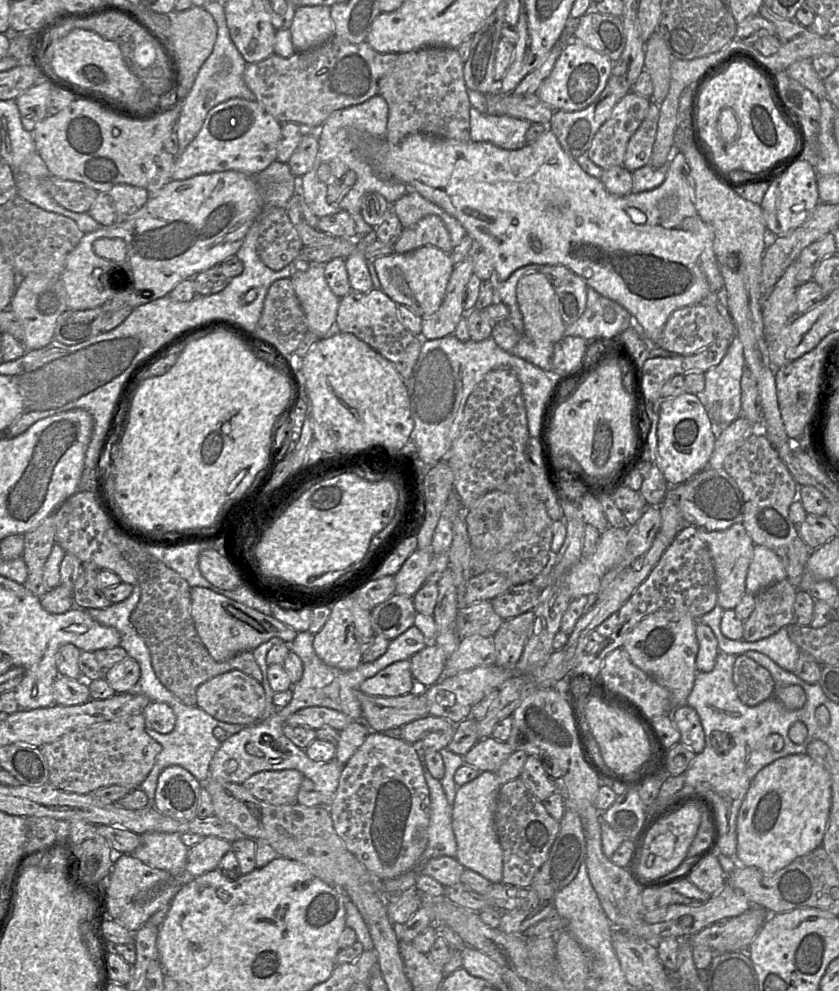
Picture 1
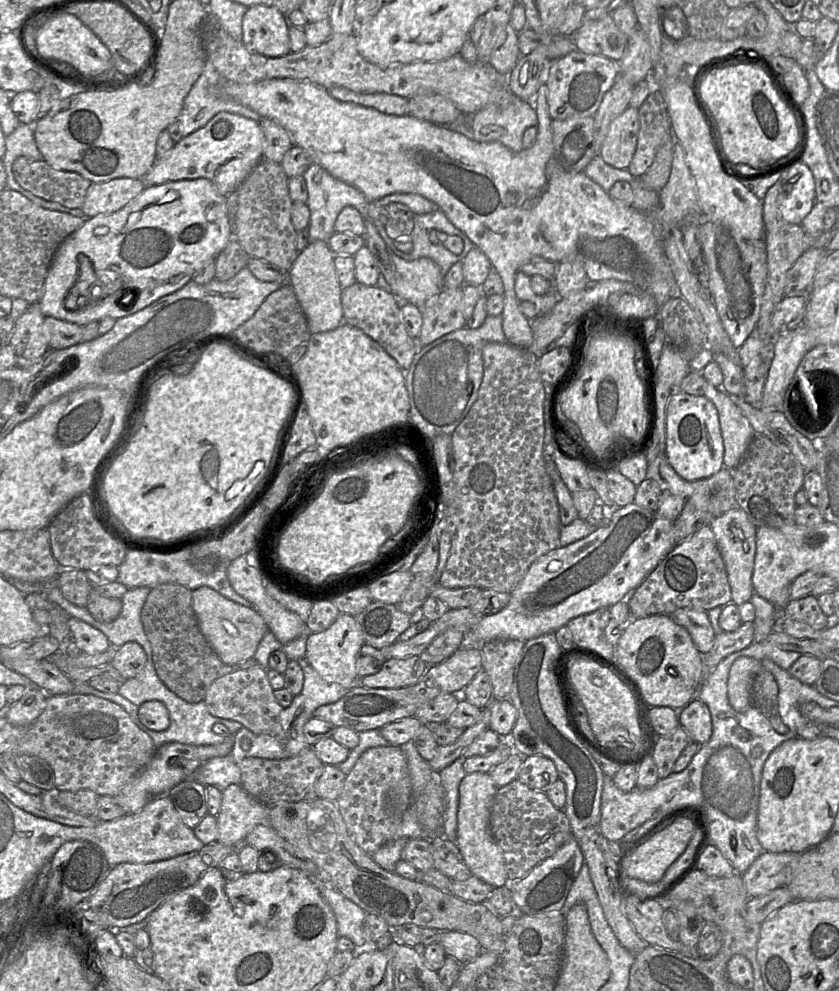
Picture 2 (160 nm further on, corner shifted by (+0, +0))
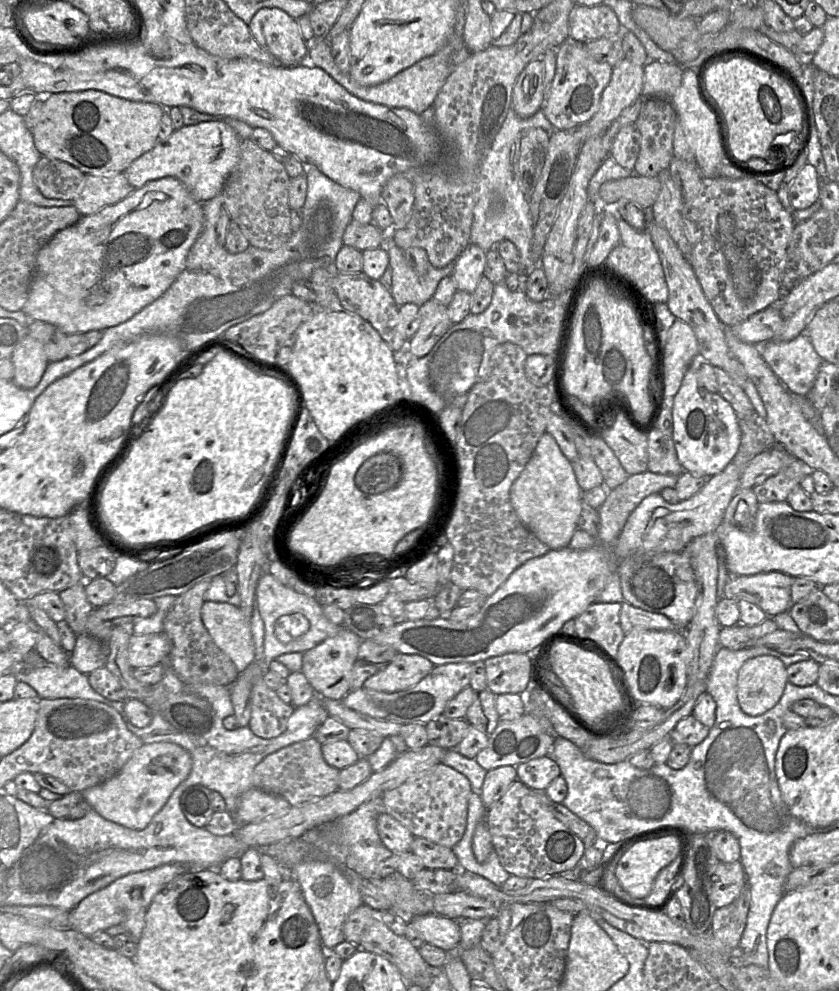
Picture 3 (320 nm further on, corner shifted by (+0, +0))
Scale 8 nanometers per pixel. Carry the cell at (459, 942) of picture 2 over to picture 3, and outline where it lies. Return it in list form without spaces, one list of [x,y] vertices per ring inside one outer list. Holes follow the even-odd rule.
[[[430,913],[415,916],[410,923],[414,925],[426,943],[437,946],[448,953],[457,952],[461,931],[456,920]]]

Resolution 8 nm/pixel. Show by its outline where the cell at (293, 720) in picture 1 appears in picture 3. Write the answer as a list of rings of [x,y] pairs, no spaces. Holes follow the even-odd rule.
[[[461,662],[434,666],[419,683],[398,692],[381,692],[364,687],[350,690],[342,702],[352,710],[379,720],[392,721],[402,725],[426,724],[433,718],[442,715],[447,702],[469,685],[472,664]]]

